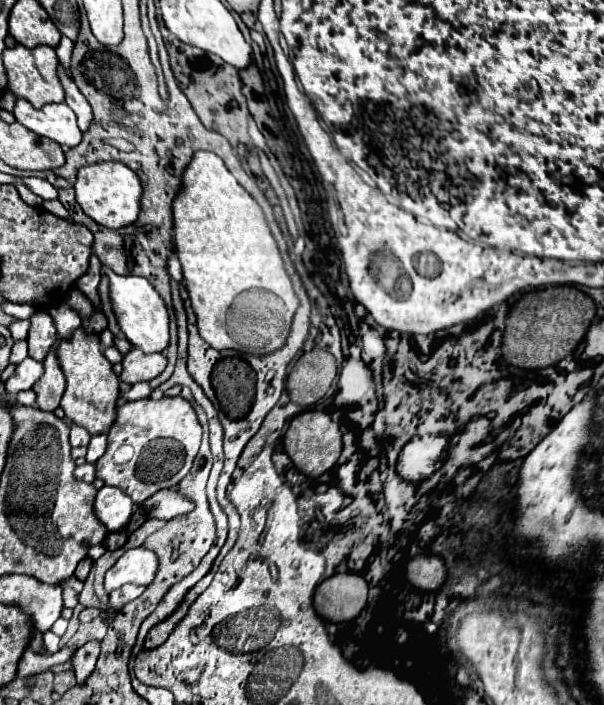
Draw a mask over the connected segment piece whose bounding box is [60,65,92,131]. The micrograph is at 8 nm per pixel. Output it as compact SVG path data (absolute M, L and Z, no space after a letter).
M60 65L60 79L62 79L64 91L66 91L66 105L76 113L80 131L86 131L90 127L90 123L92 123L92 107L90 107L88 99L78 91L76 83L70 77L66 77L62 65Z

